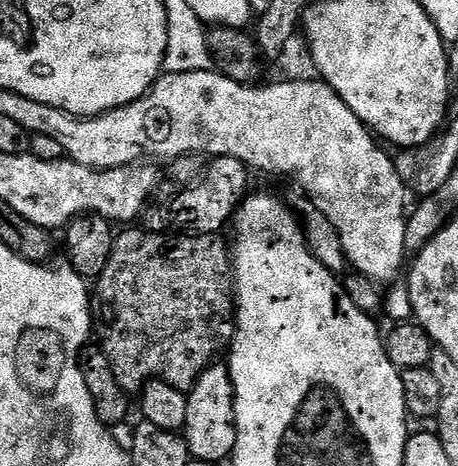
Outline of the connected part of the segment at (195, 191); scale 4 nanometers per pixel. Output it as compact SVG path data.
M228 156L214 157L206 165L203 177L194 186L188 187L175 200L171 208L171 220L178 231L192 236L210 236L222 233L223 227L232 223L233 217L248 195L247 175L249 169L237 158Z

